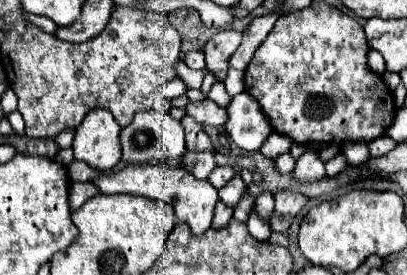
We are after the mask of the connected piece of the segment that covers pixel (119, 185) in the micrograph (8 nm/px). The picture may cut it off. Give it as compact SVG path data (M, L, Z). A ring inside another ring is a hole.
M126 164L120 172L106 172L92 178L92 184L102 194L138 194L168 202L174 206L178 222L188 224L192 234L198 236L210 228L214 206L218 202L218 190L208 180L198 180L196 176L190 176L190 172L168 164Z

